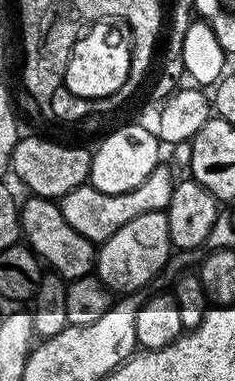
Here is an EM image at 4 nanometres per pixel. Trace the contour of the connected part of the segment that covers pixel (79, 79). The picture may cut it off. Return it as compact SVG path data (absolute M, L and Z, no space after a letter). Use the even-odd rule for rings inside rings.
M100 19L71 48L63 87L85 100L101 100L113 95L132 72L133 54L128 34L114 20Z

